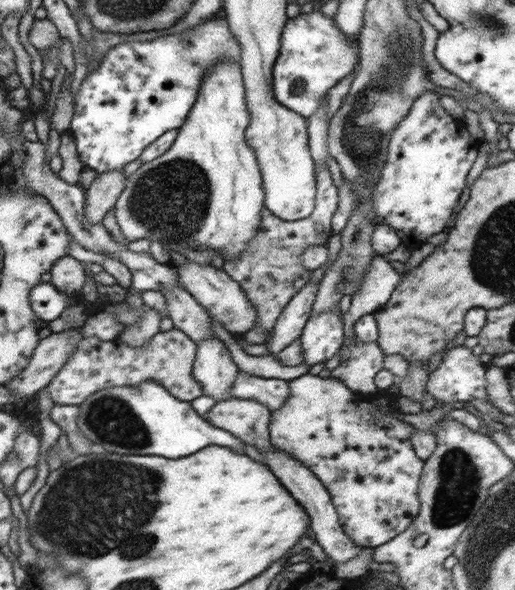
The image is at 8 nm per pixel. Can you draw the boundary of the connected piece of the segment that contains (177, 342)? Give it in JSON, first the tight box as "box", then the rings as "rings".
{"box":[47,327,203,405],"rings":[[[175,327],[157,332],[143,348],[131,348],[119,337],[110,342],[99,340],[97,336],[85,337],[79,341],[72,358],[48,384],[47,394],[54,404],[78,405],[103,388],[135,386],[151,380],[161,384],[179,400],[191,402],[203,395],[203,386],[192,374],[196,349],[197,343]]]}

